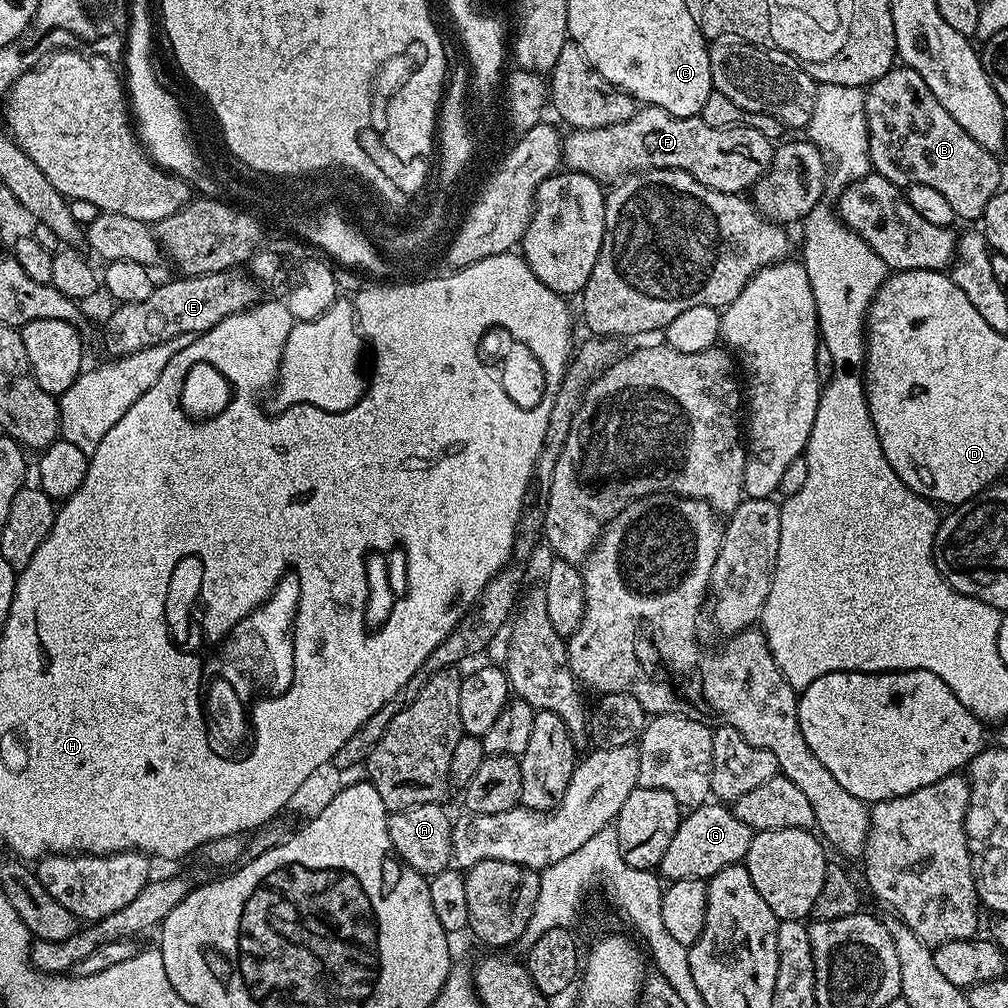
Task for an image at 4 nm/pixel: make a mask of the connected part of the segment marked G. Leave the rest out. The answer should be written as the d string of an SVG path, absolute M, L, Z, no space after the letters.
M720 802L701 804L691 809L681 819L674 838L670 838L670 846L666 846L666 854L662 854L658 872L665 881L702 880L709 881L718 870L731 864L739 864L750 850L754 830L746 826L732 812L731 807Z

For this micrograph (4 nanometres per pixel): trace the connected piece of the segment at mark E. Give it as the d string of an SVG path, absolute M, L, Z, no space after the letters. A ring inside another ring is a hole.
M244 270L211 272L205 276L184 276L180 280L157 283L150 298L113 307L104 324L104 348L108 356L129 356L138 350L158 346L175 336L209 332L218 322L239 312L246 312L261 303L262 288Z

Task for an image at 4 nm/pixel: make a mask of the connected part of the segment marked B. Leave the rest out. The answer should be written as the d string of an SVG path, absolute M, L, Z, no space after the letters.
M893 66L882 78L867 85L864 93L864 113L868 127L868 157L872 159L872 167L882 178L890 182L907 186L921 184L939 190L954 206L957 217L963 220L979 221L986 210L986 202L994 198L996 192L1001 191L1000 164L997 157L978 146L946 109L938 103L938 98L930 94L930 86L922 82L922 78L913 70L903 66Z

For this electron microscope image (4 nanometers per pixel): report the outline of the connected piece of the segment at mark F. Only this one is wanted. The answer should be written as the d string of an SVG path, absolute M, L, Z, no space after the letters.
M651 106L637 107L635 116L614 126L573 128L563 137L563 141L563 167L601 182L615 182L634 172L649 172L652 168L673 168L698 178L698 182L702 182L702 186L710 186L710 190L737 194L751 189L762 179L764 172L772 164L774 151L773 141L768 140L766 134L758 134L758 130L706 126L706 122L699 116L671 116L664 108Z

